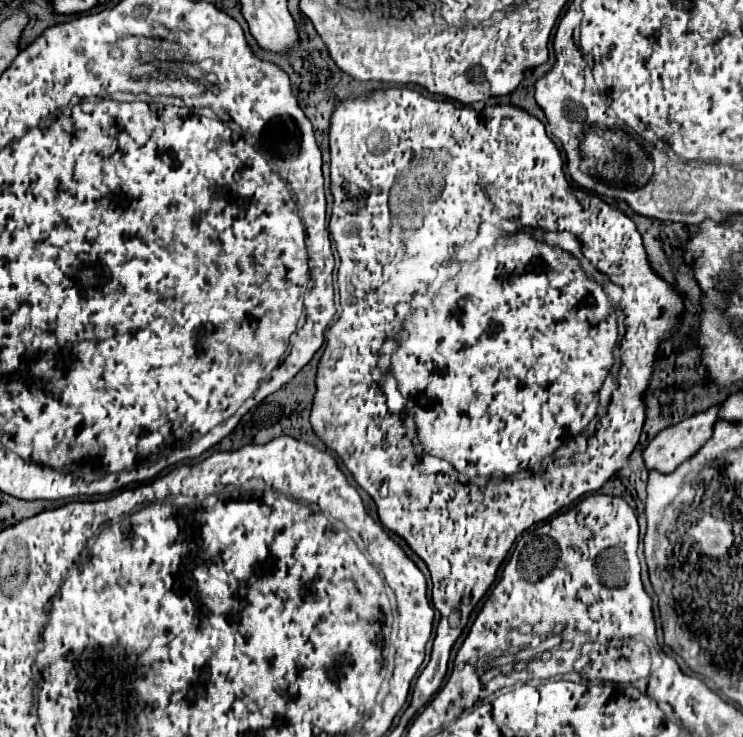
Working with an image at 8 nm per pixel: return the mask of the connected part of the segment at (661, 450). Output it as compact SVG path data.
M714 406L714 410L694 414L692 418L662 430L642 452L646 468L670 474L680 464L690 460L712 438L716 414L718 408Z

